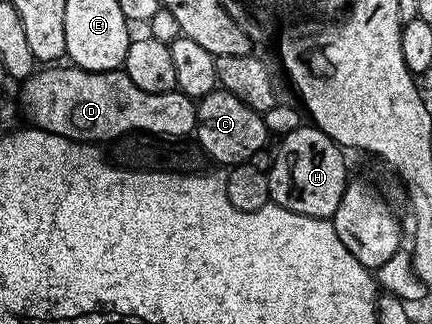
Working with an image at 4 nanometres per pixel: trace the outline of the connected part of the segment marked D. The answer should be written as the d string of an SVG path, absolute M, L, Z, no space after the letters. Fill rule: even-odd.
M49 65L30 75L22 87L25 88L21 91L21 103L32 126L82 143L97 145L102 142L100 139L120 140L130 133L183 139L192 136L197 129L194 100L178 90L143 93L123 69L84 71L72 65Z

